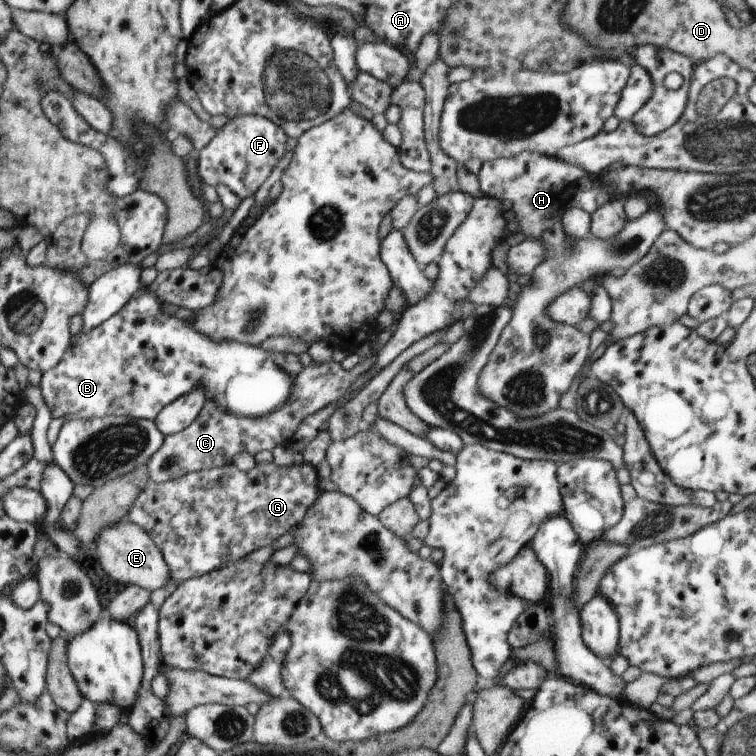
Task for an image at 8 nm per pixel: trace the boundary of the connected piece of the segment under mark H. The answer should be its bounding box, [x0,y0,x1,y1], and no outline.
[477,151,666,418]

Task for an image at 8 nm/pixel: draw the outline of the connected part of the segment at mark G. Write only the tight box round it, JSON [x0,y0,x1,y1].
[126,461,321,580]

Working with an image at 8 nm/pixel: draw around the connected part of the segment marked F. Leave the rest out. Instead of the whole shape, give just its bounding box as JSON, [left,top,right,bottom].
[198,115,288,200]

